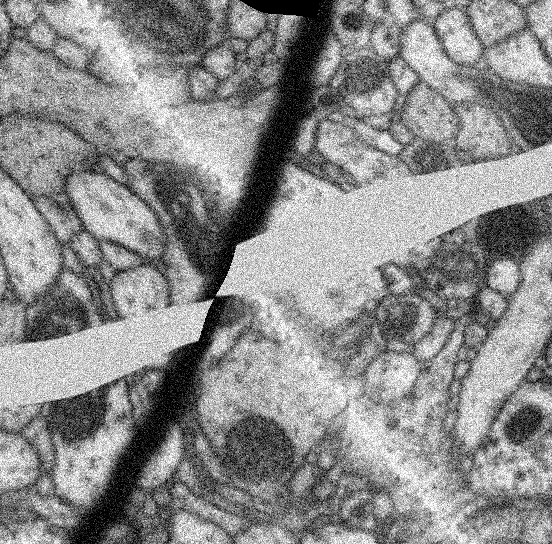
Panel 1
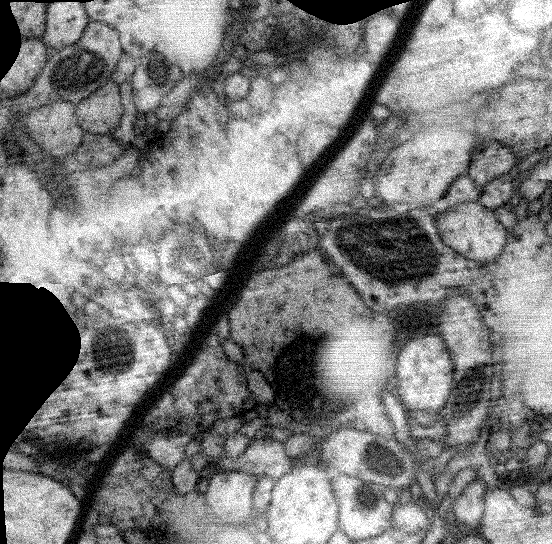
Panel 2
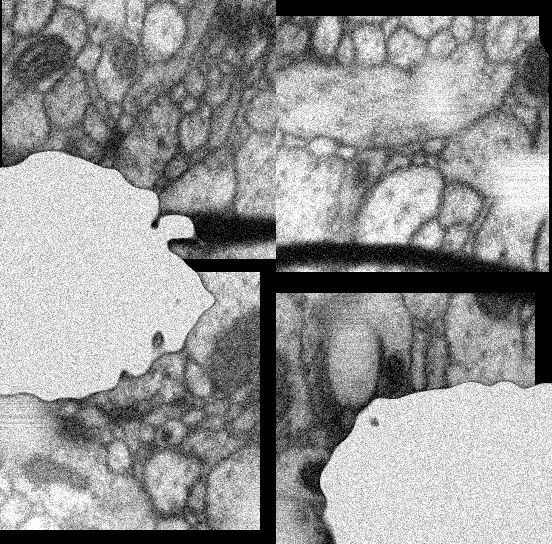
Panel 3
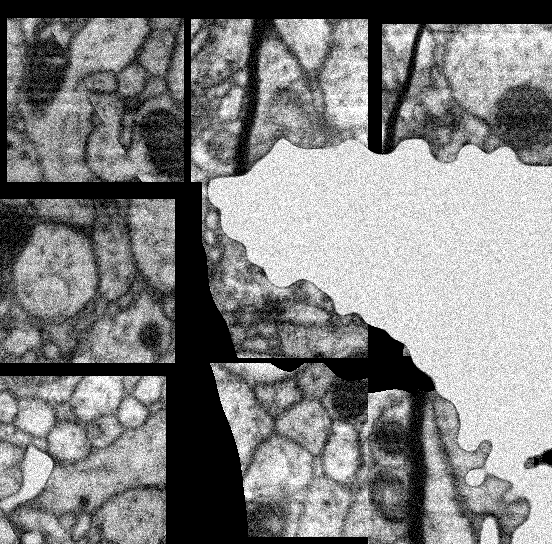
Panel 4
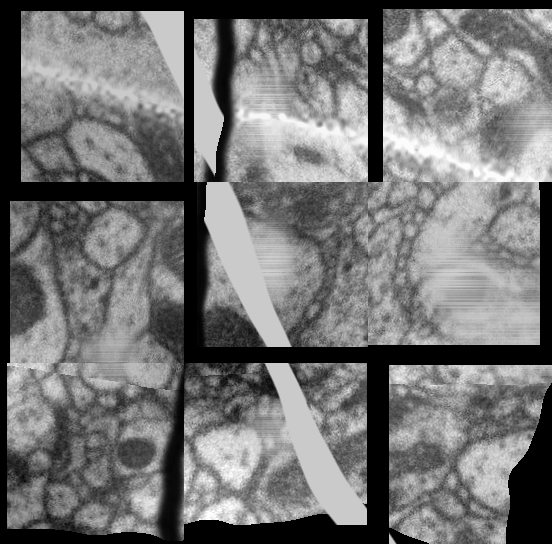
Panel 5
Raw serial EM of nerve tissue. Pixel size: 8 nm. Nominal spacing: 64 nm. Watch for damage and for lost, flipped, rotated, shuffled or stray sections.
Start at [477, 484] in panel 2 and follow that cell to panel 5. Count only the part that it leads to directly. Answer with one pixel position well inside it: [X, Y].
[61, 499]

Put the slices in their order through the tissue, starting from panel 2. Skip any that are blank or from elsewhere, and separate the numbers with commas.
2, 3, 5, 1, 4

